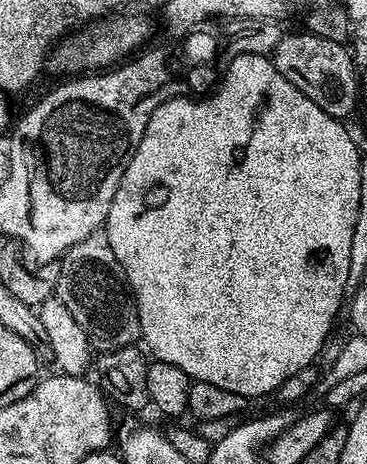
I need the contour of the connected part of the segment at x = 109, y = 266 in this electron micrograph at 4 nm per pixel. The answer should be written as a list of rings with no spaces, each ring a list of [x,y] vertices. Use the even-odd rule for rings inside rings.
[[[104,230],[93,232],[83,242],[75,242],[60,257],[61,269],[55,273],[57,291],[55,295],[71,310],[75,322],[83,326],[94,353],[114,352],[120,348],[136,345],[141,340],[141,323],[137,313],[137,301],[111,242],[107,242]]]

